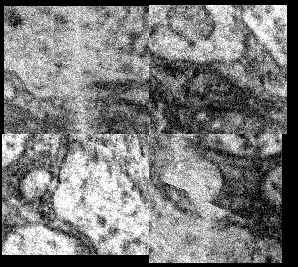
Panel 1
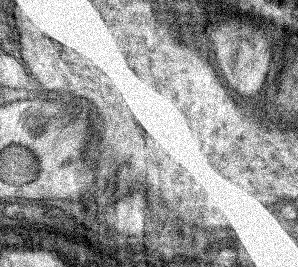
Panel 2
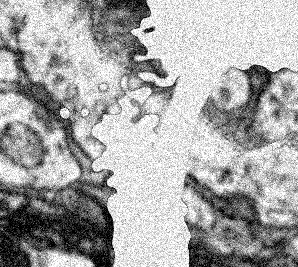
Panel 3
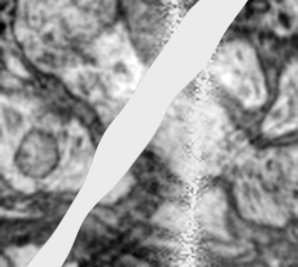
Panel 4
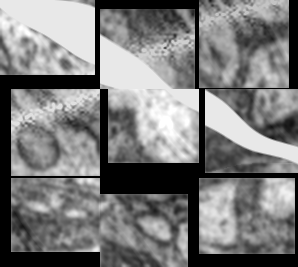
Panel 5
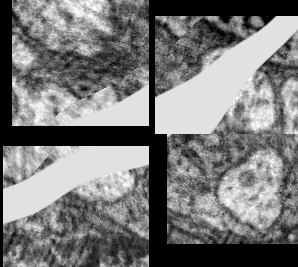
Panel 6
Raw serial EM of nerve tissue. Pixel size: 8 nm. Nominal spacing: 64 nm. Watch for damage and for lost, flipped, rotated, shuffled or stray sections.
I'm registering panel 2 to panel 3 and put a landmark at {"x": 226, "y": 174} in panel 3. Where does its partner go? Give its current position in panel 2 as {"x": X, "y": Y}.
{"x": 180, "y": 174}

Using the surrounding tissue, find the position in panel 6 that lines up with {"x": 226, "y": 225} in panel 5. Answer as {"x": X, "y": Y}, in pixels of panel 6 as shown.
{"x": 259, "y": 208}

